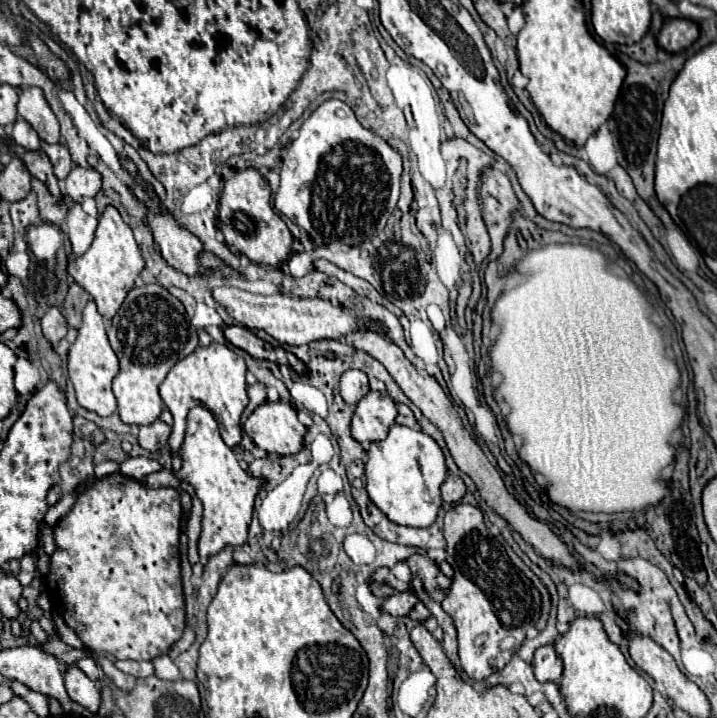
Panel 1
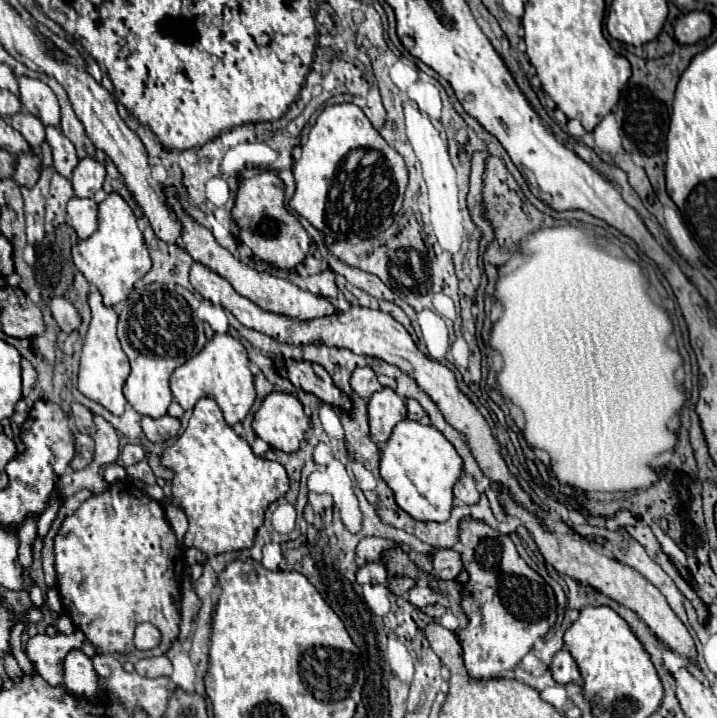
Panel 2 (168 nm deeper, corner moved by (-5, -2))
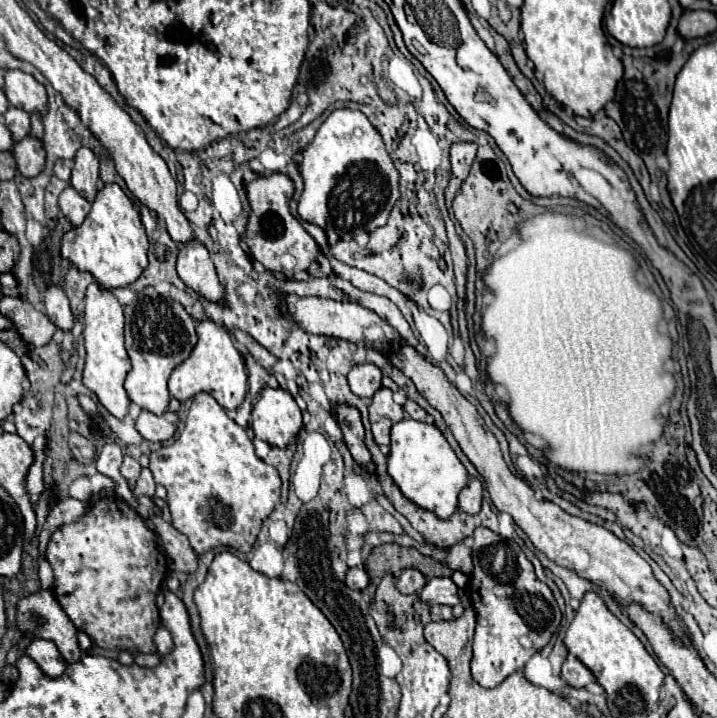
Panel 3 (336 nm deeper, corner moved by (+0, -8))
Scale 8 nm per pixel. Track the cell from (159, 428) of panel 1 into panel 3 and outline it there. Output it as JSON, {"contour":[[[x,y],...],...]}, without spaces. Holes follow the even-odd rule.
{"contour":[[[142,411],[140,417],[136,419],[136,429],[138,433],[152,443],[162,443],[168,441],[178,427],[178,415],[166,411],[164,415],[154,415],[148,411]]]}

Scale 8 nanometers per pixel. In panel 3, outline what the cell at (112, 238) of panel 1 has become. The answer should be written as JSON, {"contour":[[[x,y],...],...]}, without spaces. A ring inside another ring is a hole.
{"contour":[[[116,183],[104,185],[98,191],[92,203],[92,211],[88,213],[84,223],[62,237],[62,257],[70,259],[70,263],[80,273],[88,271],[96,279],[100,289],[108,291],[116,287],[128,287],[142,275],[142,271],[148,267],[146,251],[148,237],[140,223],[140,215],[128,195]]]}

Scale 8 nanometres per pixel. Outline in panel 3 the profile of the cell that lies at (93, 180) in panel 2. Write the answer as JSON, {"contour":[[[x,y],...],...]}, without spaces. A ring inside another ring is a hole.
{"contour":[[[80,149],[74,157],[74,169],[70,185],[86,199],[94,201],[98,193],[98,157],[88,149]]]}

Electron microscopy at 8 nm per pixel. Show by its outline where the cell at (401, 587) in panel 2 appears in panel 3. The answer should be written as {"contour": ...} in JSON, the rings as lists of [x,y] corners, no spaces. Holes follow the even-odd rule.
{"contour":[[[406,569],[400,573],[400,577],[396,579],[396,589],[404,595],[412,595],[418,593],[422,587],[426,585],[426,579],[422,577],[420,571],[416,569]]]}

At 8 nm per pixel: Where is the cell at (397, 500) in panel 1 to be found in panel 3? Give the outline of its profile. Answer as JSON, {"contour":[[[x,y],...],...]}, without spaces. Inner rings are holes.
{"contour":[[[408,417],[392,425],[388,475],[408,501],[418,505],[420,509],[436,513],[436,517],[440,519],[448,519],[458,509],[458,493],[468,481],[464,465],[444,439],[444,435],[434,425],[412,421]]]}

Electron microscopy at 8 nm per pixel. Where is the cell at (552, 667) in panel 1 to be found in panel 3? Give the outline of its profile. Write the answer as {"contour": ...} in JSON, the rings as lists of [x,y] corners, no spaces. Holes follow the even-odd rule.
{"contour":[[[568,655],[568,659],[564,661],[560,677],[566,681],[568,687],[574,687],[574,689],[586,687],[588,683],[594,681],[592,673],[588,673],[588,669],[576,657],[572,657],[572,655]]]}

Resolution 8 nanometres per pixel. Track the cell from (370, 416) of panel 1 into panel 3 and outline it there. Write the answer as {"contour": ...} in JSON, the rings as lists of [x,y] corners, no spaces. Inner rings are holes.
{"contour":[[[380,389],[374,393],[370,403],[370,425],[372,435],[378,445],[390,445],[390,427],[404,419],[404,409],[394,403],[390,389]]]}

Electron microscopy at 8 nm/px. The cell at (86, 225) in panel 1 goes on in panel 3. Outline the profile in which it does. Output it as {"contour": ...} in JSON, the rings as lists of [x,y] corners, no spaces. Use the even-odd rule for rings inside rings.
{"contour":[[[72,187],[64,189],[64,193],[60,195],[58,205],[60,205],[64,217],[70,219],[70,223],[72,223],[74,227],[82,225],[82,221],[86,219],[88,211],[90,211],[90,203],[88,203],[84,197],[80,197]]]}

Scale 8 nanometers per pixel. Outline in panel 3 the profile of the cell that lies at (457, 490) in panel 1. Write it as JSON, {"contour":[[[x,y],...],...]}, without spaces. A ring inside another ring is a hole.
{"contour":[[[470,477],[468,485],[458,495],[458,507],[466,513],[478,513],[480,503],[482,503],[482,483],[480,479]]]}

